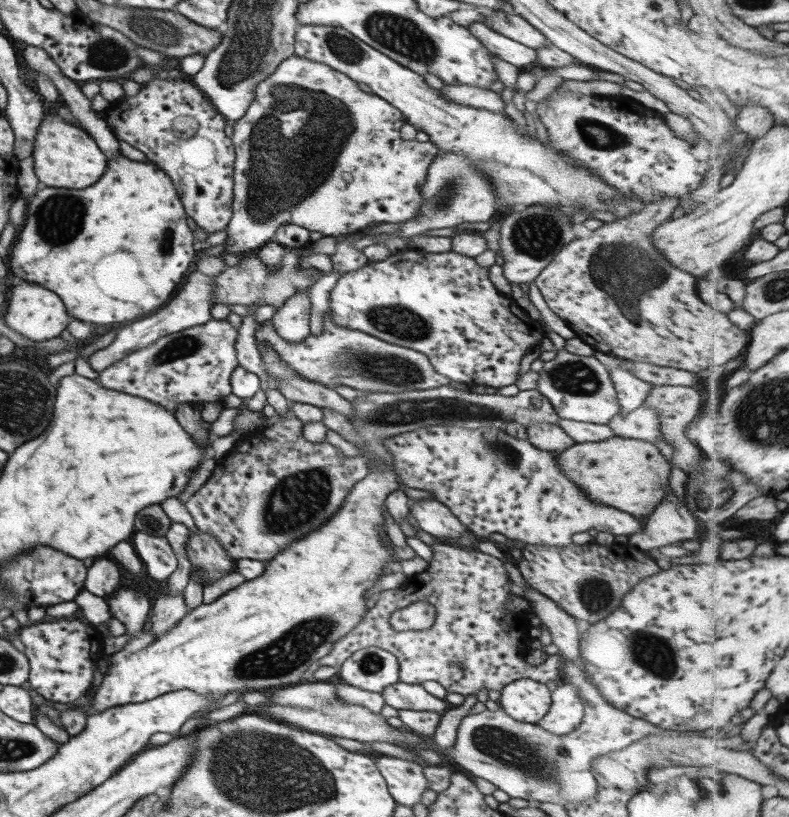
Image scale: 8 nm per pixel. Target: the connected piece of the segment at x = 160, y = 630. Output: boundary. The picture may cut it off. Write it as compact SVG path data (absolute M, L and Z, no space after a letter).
M166 592L151 602L148 616L148 620L151 621L150 630L157 636L163 635L186 613L182 592L176 592L176 594Z

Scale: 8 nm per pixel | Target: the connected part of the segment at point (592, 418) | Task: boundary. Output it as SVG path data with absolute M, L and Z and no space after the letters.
M556 351L555 358L545 361L538 371L537 389L555 409L555 414L565 420L608 424L620 412L613 381L609 371L592 356Z

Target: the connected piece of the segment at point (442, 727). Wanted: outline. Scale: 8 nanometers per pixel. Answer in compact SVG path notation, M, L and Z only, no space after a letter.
M469 694L460 705L448 709L440 715L440 719L432 734L433 742L438 746L437 748L441 750L451 748L450 746L455 740L461 719L468 715L467 712L469 712L469 708L471 708L475 702L476 695Z

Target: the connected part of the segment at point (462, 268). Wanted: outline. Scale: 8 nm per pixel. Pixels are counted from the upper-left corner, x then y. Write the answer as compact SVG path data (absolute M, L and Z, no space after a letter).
M407 248L406 250L393 252L392 254L384 254L379 260L371 260L357 270L343 272L340 278L336 280L333 288L329 291L328 308L332 314L332 321L336 325L349 327L351 330L360 330L362 333L380 338L383 342L404 346L405 348L410 348L411 350L425 354L433 370L450 381L453 380L465 384L473 382L473 384L481 384L481 386L491 386L491 388L498 389L516 382L521 358L525 356L525 353L538 346L539 340L545 336L546 330L516 305L511 296L497 291L487 278L488 270L479 267L473 258L454 253L451 250L441 253L428 253Z

